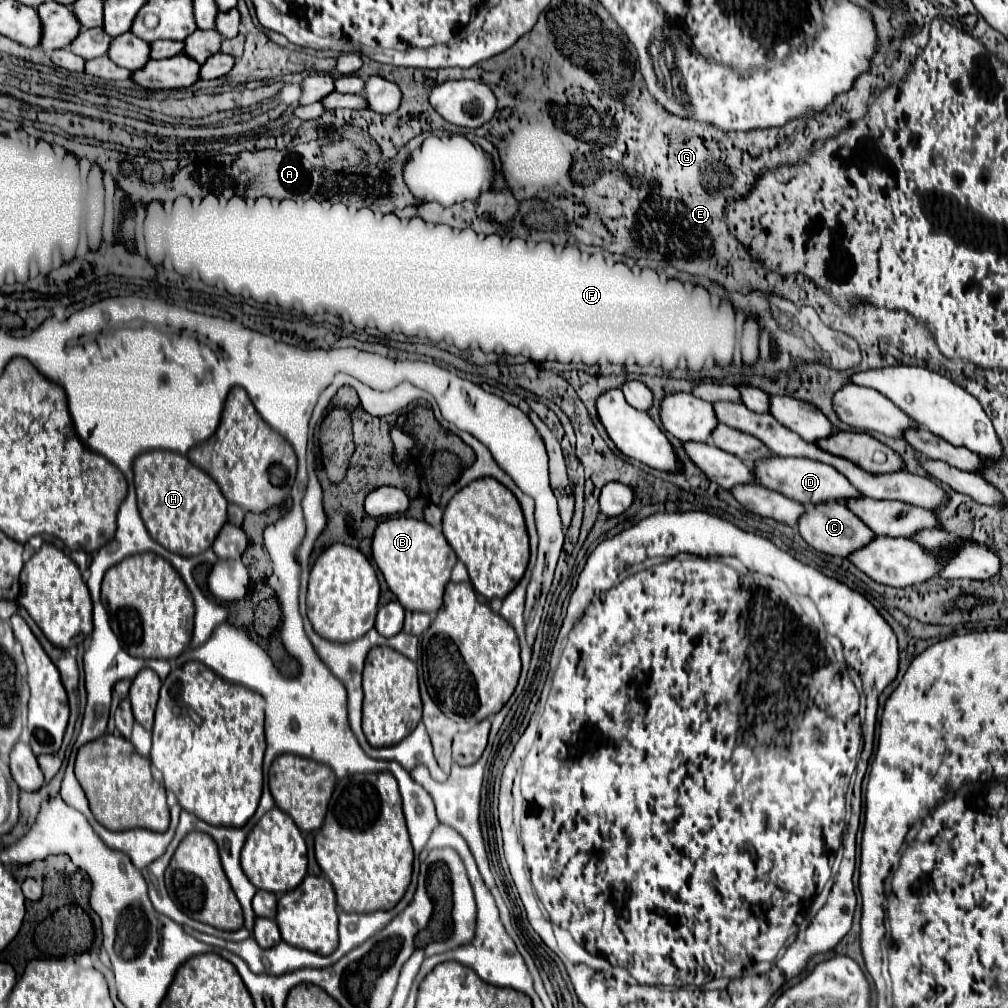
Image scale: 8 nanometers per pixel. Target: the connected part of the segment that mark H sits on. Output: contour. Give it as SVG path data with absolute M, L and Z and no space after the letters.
M164 450L144 452L134 462L134 486L146 530L158 544L180 556L196 556L212 548L218 532L228 522L228 502L218 484L182 454Z

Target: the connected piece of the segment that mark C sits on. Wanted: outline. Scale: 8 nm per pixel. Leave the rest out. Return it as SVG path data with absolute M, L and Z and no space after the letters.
M820 504L814 508L806 508L806 514L798 522L800 536L818 552L848 558L852 552L864 548L874 540L874 532L858 518L846 504Z

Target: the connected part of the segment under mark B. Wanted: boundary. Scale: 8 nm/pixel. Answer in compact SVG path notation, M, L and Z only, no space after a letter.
M390 518L384 520L372 538L372 554L384 574L388 588L396 594L406 610L434 614L442 606L444 588L450 582L450 572L456 564L456 554L446 542L444 534L424 520Z

